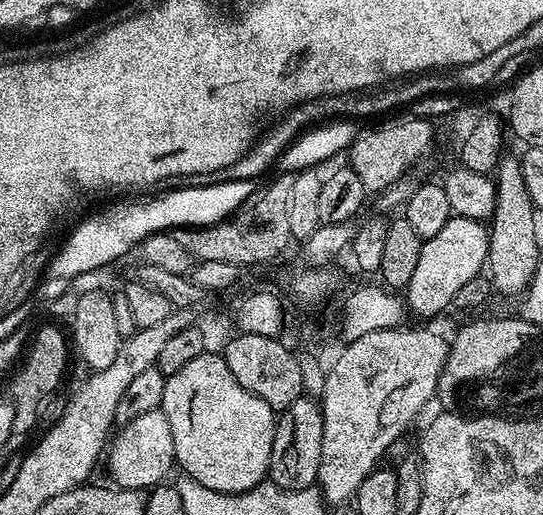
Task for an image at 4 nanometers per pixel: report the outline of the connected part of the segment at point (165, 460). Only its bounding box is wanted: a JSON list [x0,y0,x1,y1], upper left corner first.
[105,408,176,491]

